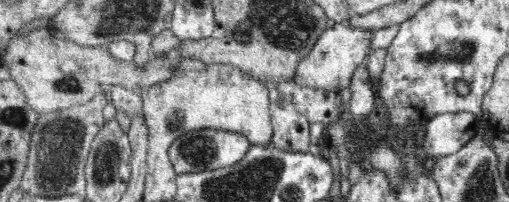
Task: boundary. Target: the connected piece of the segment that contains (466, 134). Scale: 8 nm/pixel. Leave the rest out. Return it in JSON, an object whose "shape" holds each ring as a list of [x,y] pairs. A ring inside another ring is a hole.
{"shape":[[[471,113],[436,115],[430,118],[425,127],[426,136],[423,149],[426,158],[440,158],[456,154],[466,142],[476,135],[478,121]]]}

